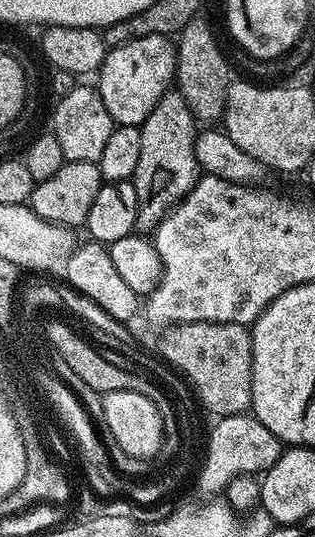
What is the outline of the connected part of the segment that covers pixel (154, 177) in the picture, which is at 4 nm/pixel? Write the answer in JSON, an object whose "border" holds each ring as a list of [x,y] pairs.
{"border":[[[169,91],[158,99],[158,107],[139,126],[141,150],[137,166],[130,178],[138,195],[138,219],[136,229],[148,235],[183,201],[202,176],[196,158],[198,120],[186,99],[178,91]]]}

